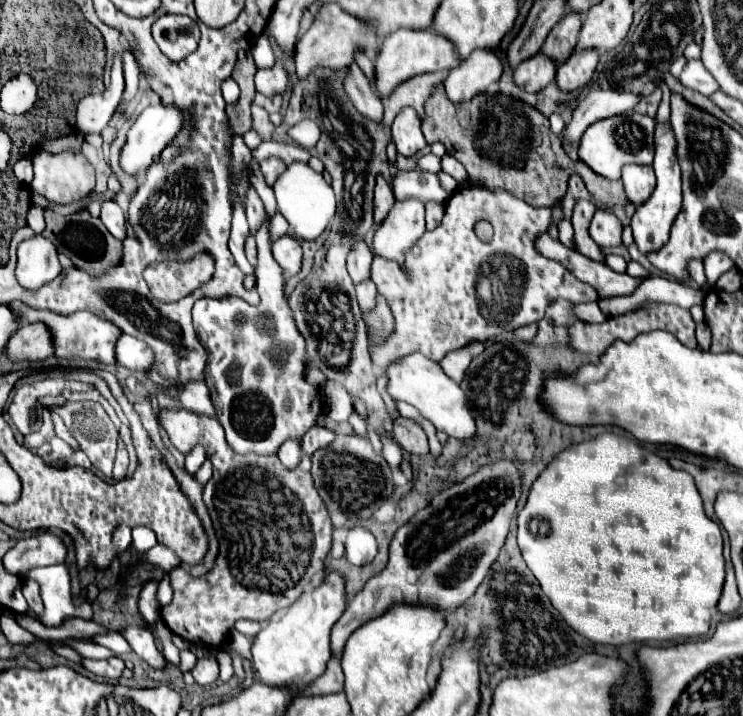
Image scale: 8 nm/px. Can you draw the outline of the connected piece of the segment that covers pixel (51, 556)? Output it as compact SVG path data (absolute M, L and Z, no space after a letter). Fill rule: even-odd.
M39 534L35 538L19 540L7 554L1 558L5 570L13 572L19 578L25 578L29 570L39 566L63 564L65 562L65 546L53 534Z

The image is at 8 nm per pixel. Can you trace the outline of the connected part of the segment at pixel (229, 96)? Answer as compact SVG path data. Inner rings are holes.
M233 78L225 80L225 84L223 84L223 98L225 98L227 104L235 104L239 100L239 86L237 86L237 82Z

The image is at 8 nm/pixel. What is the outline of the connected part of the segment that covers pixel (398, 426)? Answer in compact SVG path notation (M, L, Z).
M395 418L393 420L393 436L401 444L403 450L417 454L417 456L427 456L429 454L429 444L423 428L407 418Z

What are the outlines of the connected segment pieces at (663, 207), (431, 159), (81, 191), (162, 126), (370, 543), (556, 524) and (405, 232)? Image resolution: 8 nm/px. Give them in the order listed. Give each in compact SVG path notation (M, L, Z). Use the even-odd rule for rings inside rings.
M655 124L655 176L657 176L657 188L653 190L651 198L637 206L637 212L633 216L631 228L635 236L635 244L643 254L649 254L653 250L659 250L669 240L669 230L679 214L681 208L681 170L677 162L677 140L673 136L671 124Z
M427 154L419 160L419 170L429 170L429 172L441 172L441 158L433 156L433 154Z
M65 150L59 154L37 152L33 156L33 166L35 166L35 178L31 182L31 190L55 204L65 206L65 204L77 202L95 188L95 170L81 152L73 152L73 150Z
M161 102L155 104L155 106L149 106L147 110L143 110L143 114L137 118L133 128L129 130L127 142L121 150L123 170L133 174L133 176L141 176L141 172L145 172L151 166L155 156L161 154L161 148L165 148L165 144L169 144L169 140L173 140L173 136L177 136L177 132L181 132L183 122L185 122L185 114L179 108L165 106Z
M357 526L357 536L347 538L347 542L345 542L345 552L347 552L347 554L345 554L347 560L349 560L351 564L355 564L355 566L371 564L373 558L377 556L375 536L373 536L369 530Z
M601 434L593 440L573 444L573 448L567 448L553 460L545 472L535 480L525 508L517 516L519 522L519 548L523 554L523 560L527 562L529 570L533 576L537 576L537 582L541 584L541 590L545 596L549 596L553 608L563 616L563 620L581 636L589 638L595 644L611 644L611 646L621 646L621 644L631 644L631 642L685 642L691 638L701 638L709 632L711 624L711 612L717 606L723 590L723 580L725 580L725 560L723 560L723 540L721 540L721 530L719 526L709 520L703 512L701 496L693 484L693 478L687 472L671 468L663 458L649 454L641 450L633 440L621 438L617 434ZM537 518L539 522L547 524L547 534L545 536L533 536L529 532L529 522Z
M417 198L395 200L387 218L375 232L373 248L377 256L403 262L405 250L409 250L417 238L425 232L425 202Z

